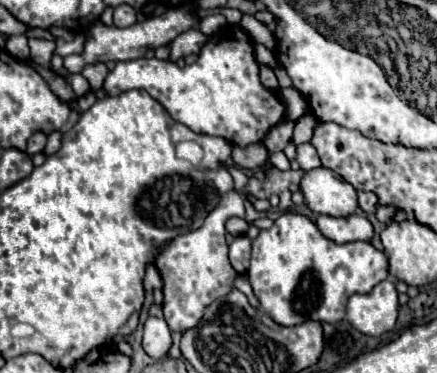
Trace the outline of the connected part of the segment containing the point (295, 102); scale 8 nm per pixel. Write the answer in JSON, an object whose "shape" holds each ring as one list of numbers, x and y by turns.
{"shape":[[286,88,286,90,282,90,282,98,286,98,286,110,290,110,290,114,286,114,286,116,290,120,296,120,296,118,300,118,304,114,306,100,298,90]]}

